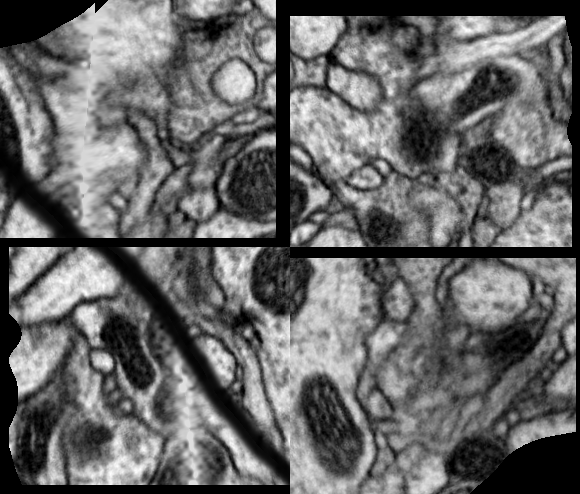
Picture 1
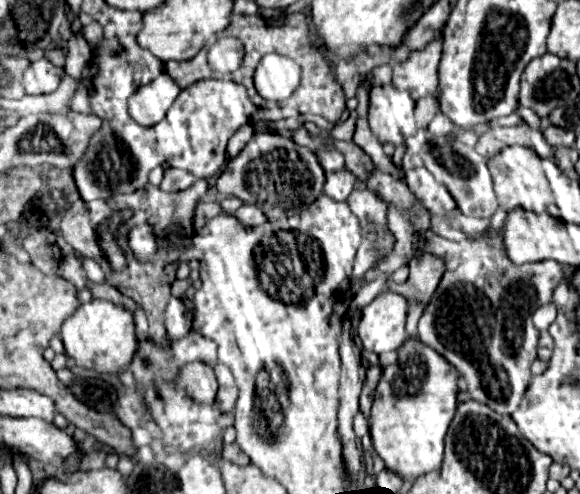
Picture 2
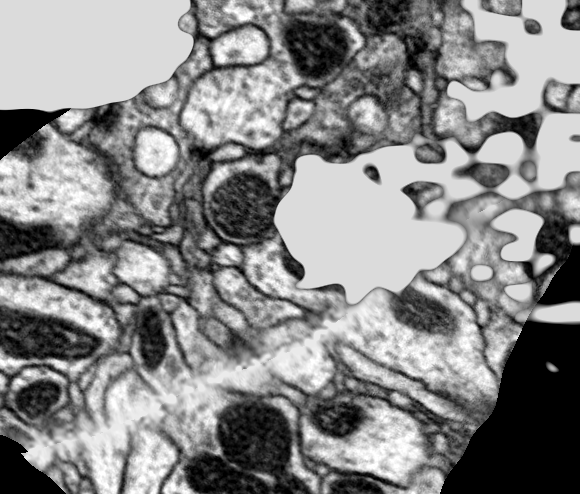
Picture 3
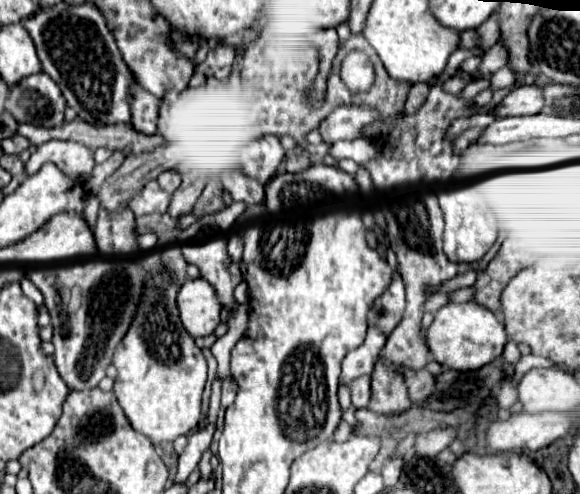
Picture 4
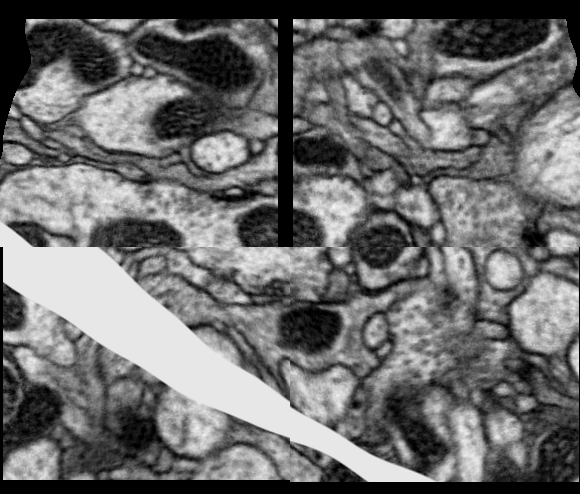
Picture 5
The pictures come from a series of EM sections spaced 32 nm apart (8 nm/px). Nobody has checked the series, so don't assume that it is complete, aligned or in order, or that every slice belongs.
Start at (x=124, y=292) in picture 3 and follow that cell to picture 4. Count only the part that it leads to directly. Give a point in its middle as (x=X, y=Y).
(x=144, y=107)

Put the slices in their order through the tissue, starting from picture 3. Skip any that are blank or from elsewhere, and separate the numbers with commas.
3, 2, 1, 5, 4

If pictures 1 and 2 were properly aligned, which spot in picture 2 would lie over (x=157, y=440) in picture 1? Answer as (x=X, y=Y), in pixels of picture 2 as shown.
(x=517, y=412)

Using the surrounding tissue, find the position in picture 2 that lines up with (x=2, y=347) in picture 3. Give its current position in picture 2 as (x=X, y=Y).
(x=524, y=30)

